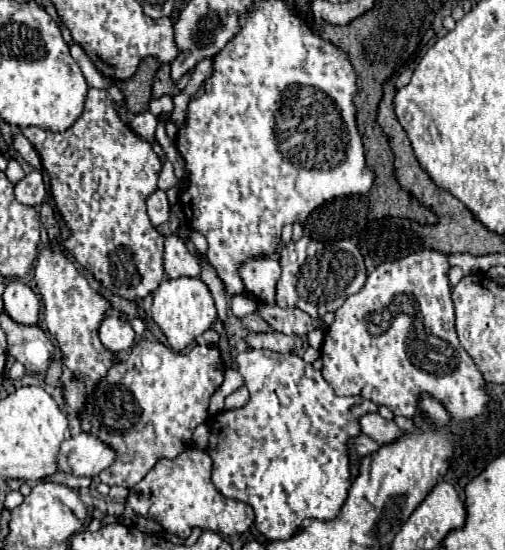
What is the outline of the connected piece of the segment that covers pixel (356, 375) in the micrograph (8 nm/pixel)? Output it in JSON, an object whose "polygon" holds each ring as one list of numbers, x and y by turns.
{"polygon":[[431,249,381,263,363,289,335,311,321,359,323,377,337,395,359,395,409,419,417,413,419,393,429,393,443,405,447,401,453,421,467,421,483,411,489,401,487,383,459,345,447,271,447,255]]}

